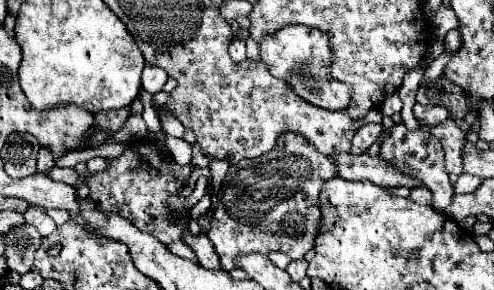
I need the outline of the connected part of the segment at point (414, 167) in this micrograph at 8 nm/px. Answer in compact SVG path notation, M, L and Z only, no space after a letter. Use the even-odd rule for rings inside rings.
M394 124L392 134L384 140L384 144L380 148L380 158L392 162L398 170L402 170L406 174L420 178L426 184L426 188L432 192L432 196L434 196L432 206L436 210L446 210L450 206L452 196L454 196L454 186L450 184L448 172L444 168L444 150L442 150L440 140L434 138L428 130L420 128L416 132L410 132L410 130L406 130L404 124Z

